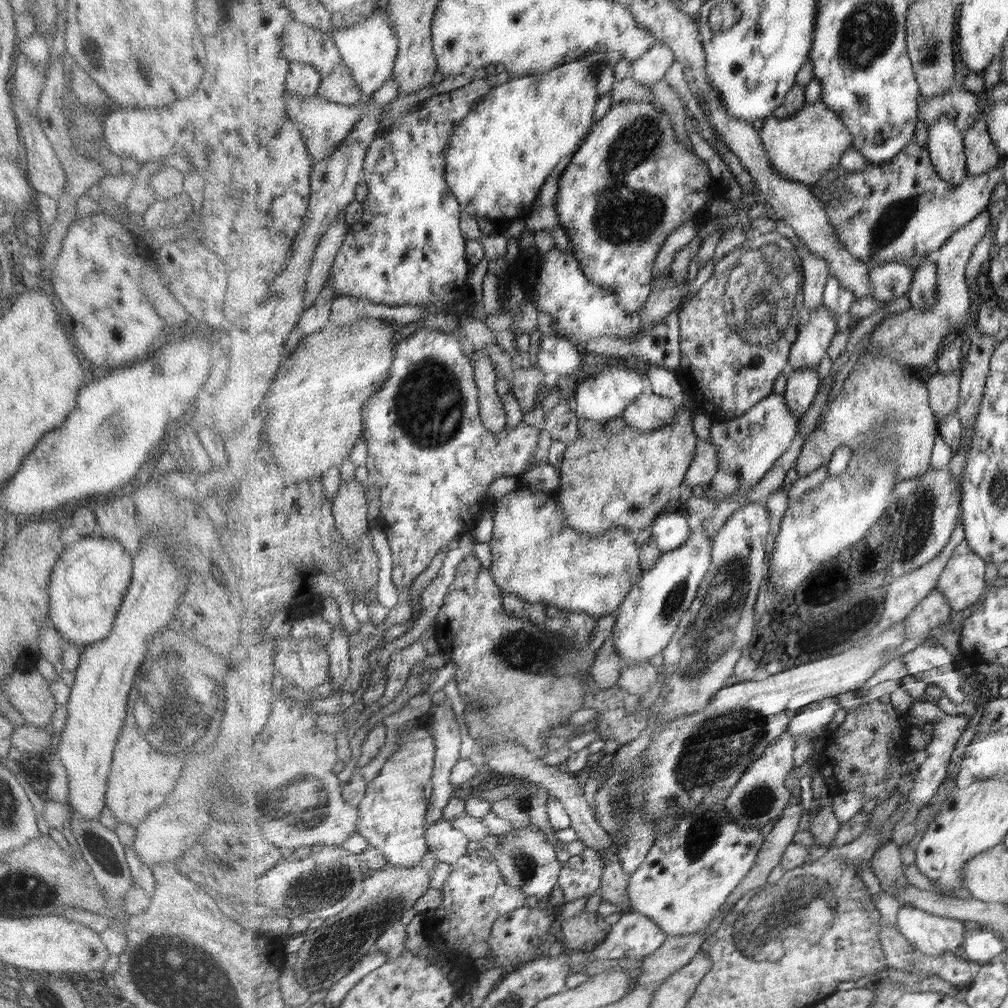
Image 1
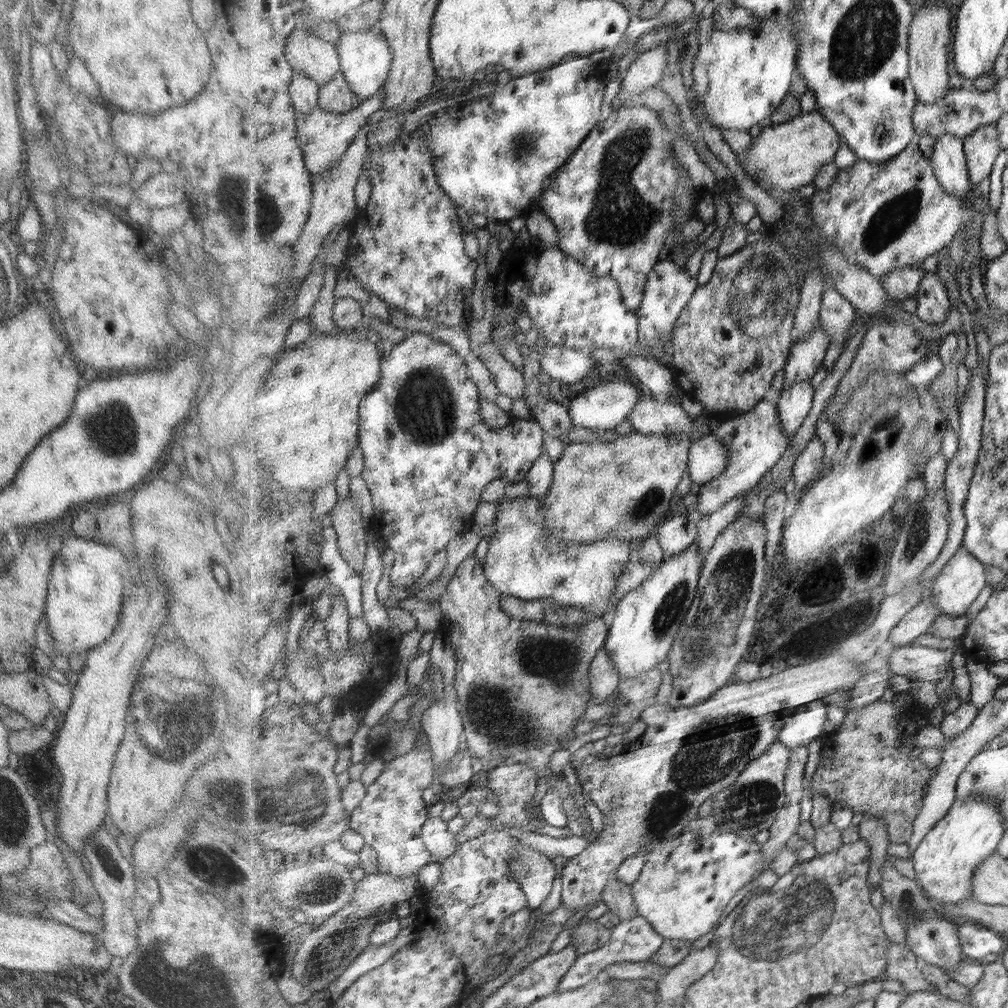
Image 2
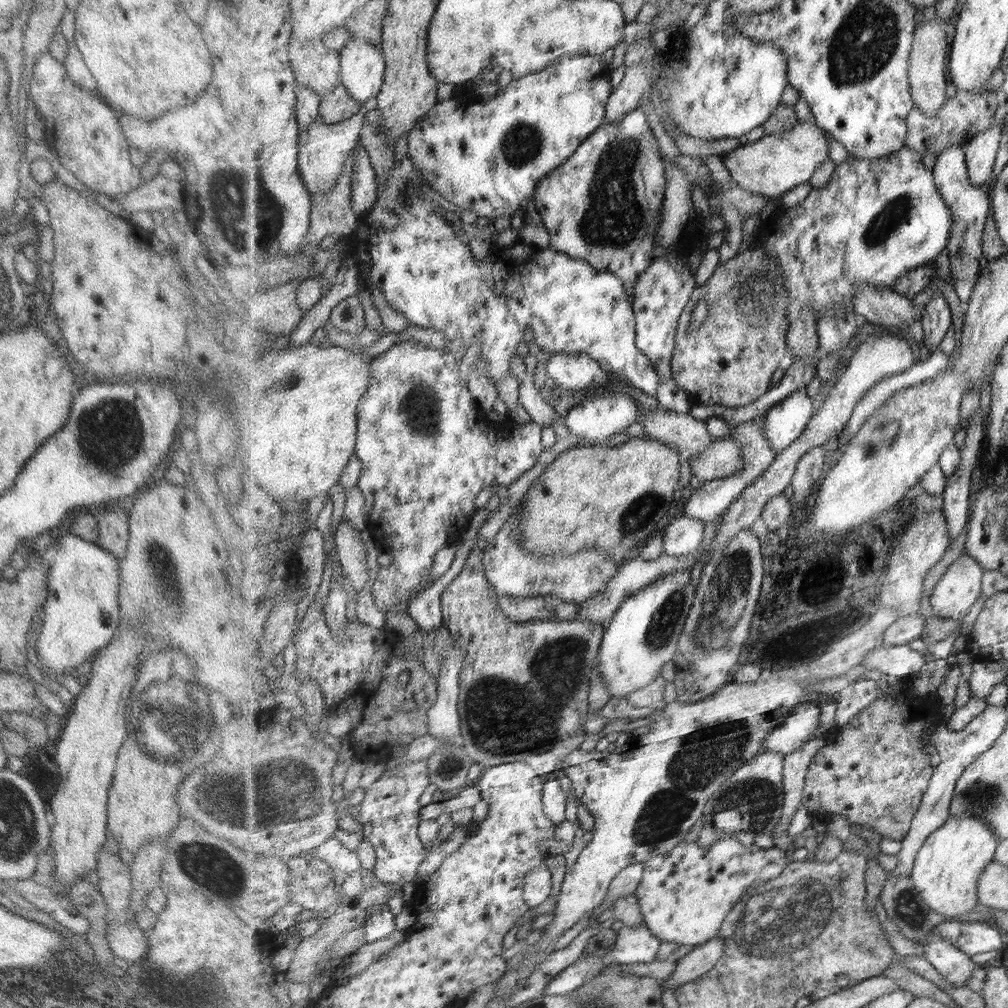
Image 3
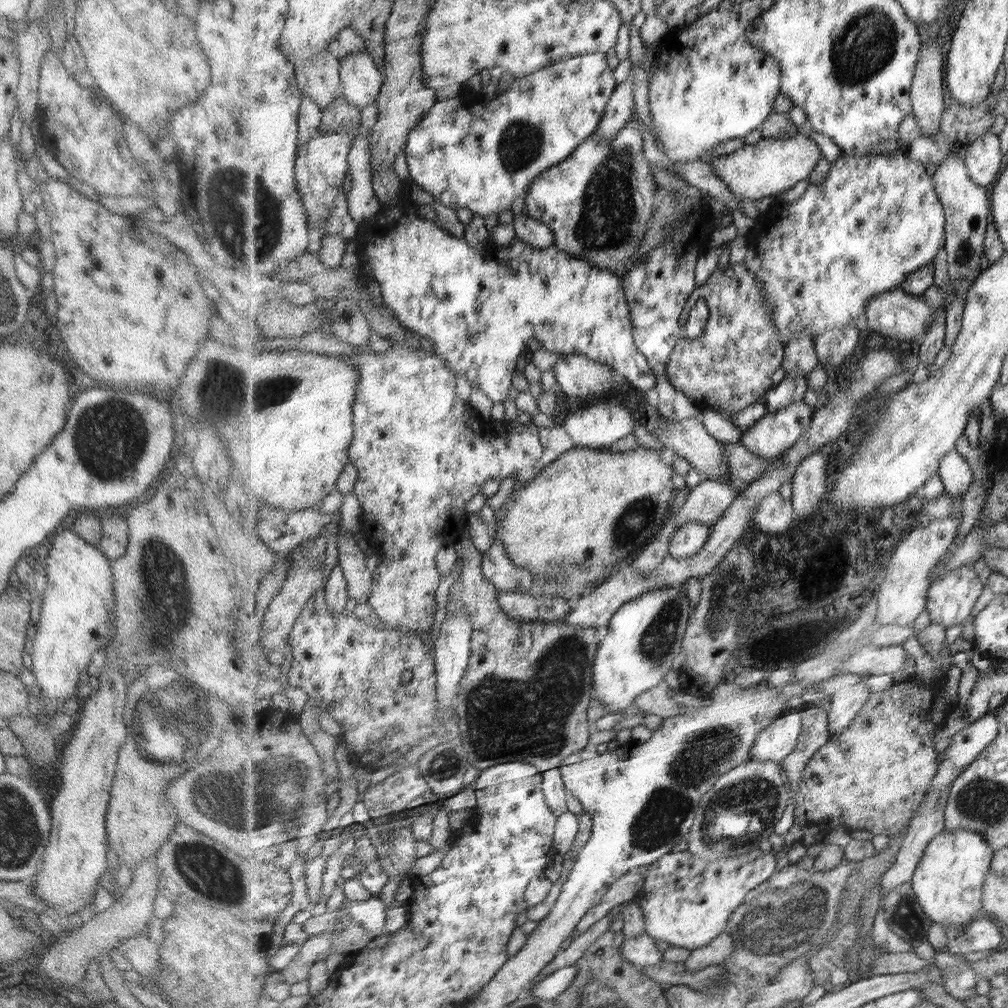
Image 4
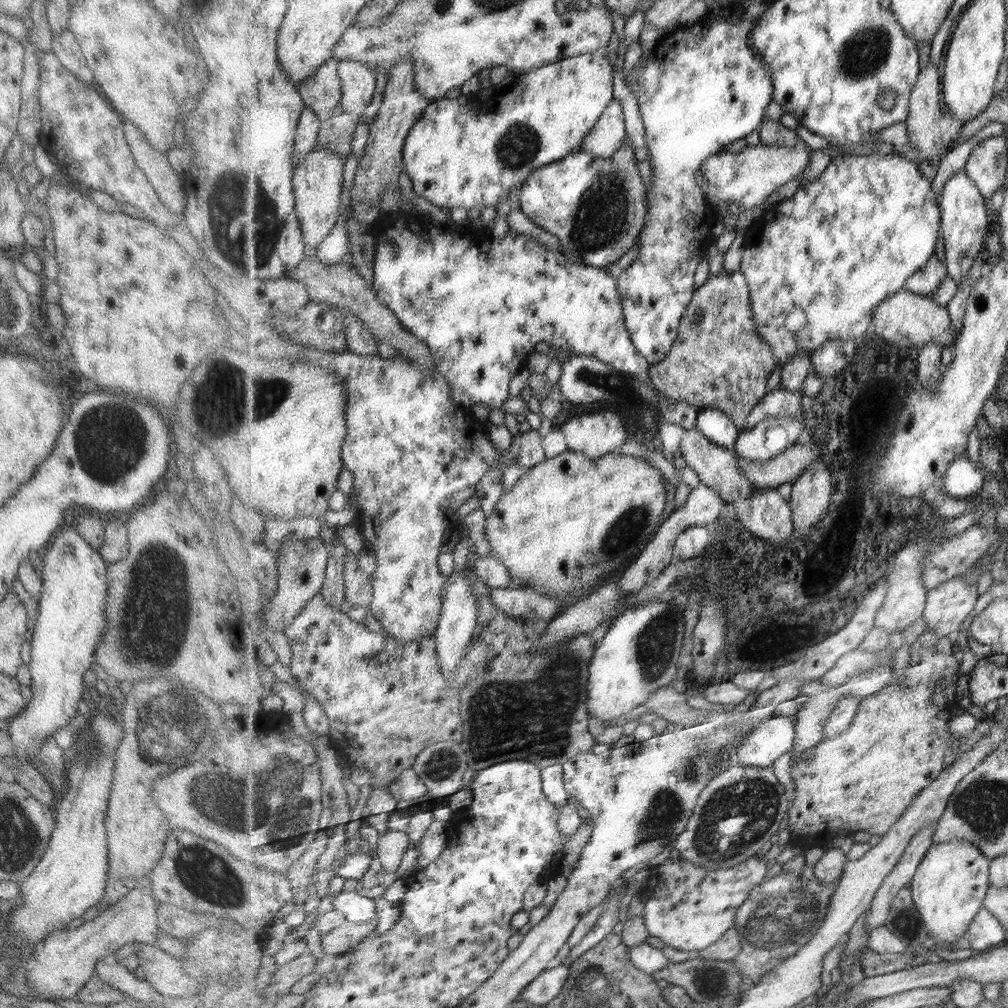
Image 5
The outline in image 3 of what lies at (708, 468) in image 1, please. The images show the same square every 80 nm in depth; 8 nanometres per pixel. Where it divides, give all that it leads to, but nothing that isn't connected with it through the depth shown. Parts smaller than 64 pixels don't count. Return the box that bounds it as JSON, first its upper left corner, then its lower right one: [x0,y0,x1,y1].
[690,438,745,482]

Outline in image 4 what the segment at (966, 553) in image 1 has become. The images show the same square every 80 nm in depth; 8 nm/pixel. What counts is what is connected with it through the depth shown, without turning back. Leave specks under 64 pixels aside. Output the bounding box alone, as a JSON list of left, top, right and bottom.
[926,565,984,628]

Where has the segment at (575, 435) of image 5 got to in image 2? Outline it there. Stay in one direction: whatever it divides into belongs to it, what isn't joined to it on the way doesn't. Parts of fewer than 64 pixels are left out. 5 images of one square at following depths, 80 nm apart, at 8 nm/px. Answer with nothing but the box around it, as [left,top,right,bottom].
[569,376,640,432]

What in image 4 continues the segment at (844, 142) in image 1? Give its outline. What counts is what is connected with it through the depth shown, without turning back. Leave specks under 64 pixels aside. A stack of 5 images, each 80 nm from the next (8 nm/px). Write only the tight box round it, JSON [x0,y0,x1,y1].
[709,129,823,200]

